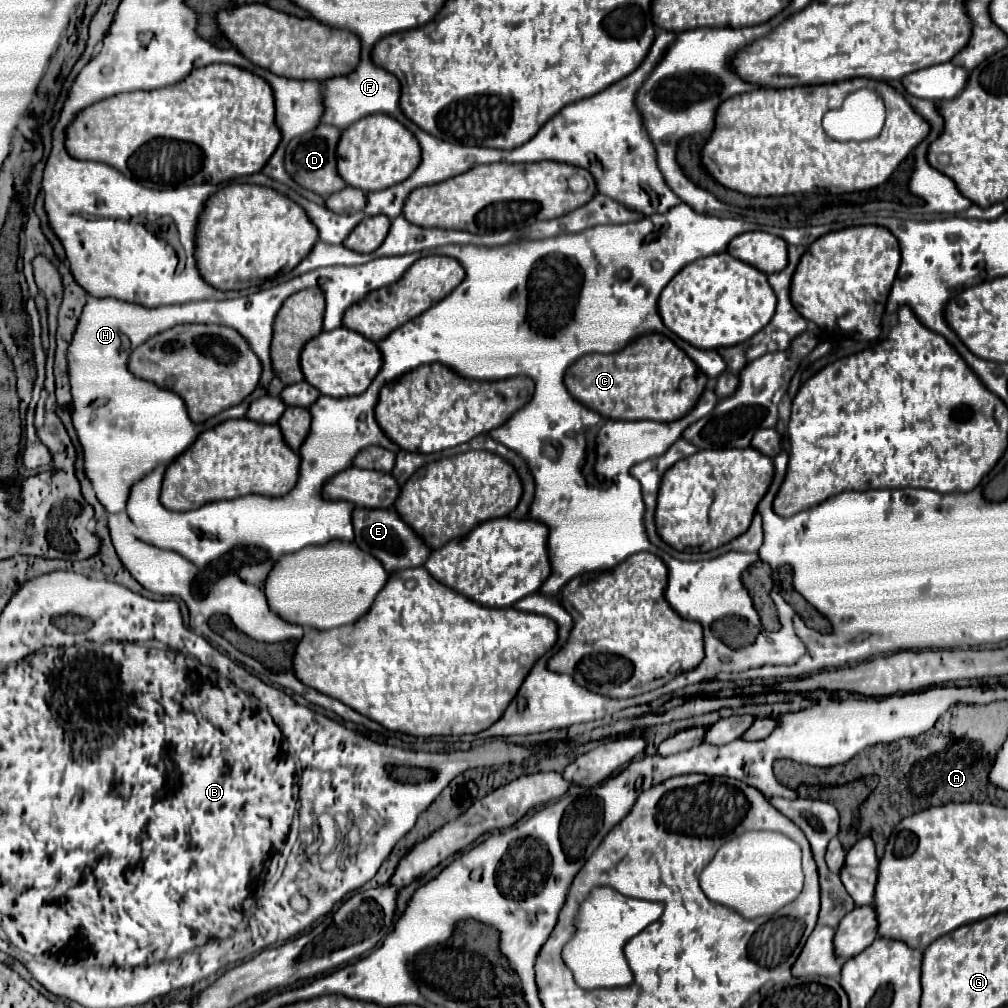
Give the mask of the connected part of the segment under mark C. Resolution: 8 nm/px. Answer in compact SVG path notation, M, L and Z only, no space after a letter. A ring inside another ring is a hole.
M646 334L616 354L580 358L566 370L564 384L578 402L610 420L674 422L692 412L706 390L708 376L670 338Z

